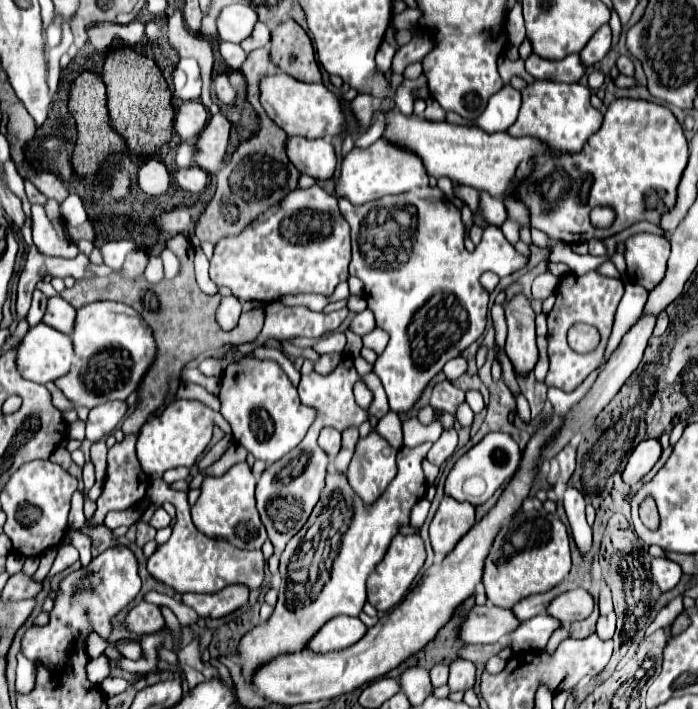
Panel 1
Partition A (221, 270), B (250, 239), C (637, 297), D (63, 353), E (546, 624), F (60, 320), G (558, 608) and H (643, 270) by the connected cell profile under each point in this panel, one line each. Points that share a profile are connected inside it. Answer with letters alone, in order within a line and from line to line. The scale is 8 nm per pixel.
A B
C
D
E
F
G
H

